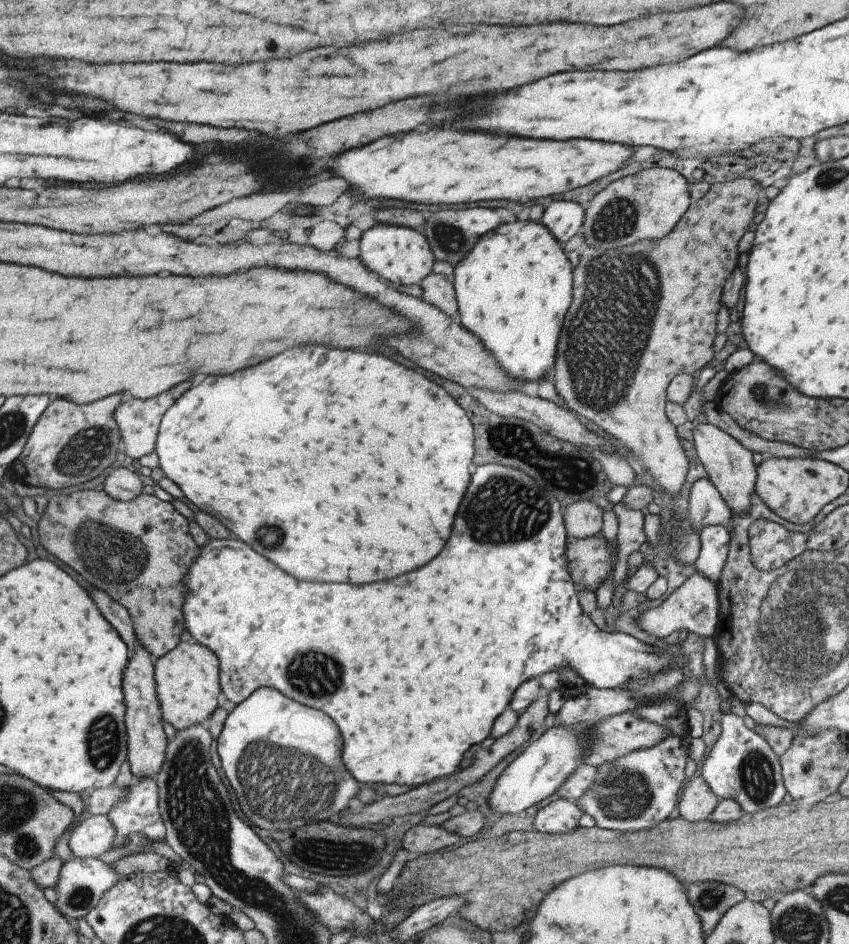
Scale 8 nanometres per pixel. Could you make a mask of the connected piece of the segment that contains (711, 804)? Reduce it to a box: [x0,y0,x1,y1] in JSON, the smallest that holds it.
[678,776,719,823]

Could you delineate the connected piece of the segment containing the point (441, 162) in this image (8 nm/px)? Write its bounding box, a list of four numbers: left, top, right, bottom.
[330,128,632,204]

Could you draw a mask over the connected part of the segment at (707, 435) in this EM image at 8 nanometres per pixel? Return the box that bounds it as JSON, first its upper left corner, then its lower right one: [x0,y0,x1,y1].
[693,421,757,513]

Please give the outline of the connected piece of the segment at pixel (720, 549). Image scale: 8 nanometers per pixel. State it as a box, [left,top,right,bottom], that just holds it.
[695,525,730,583]

